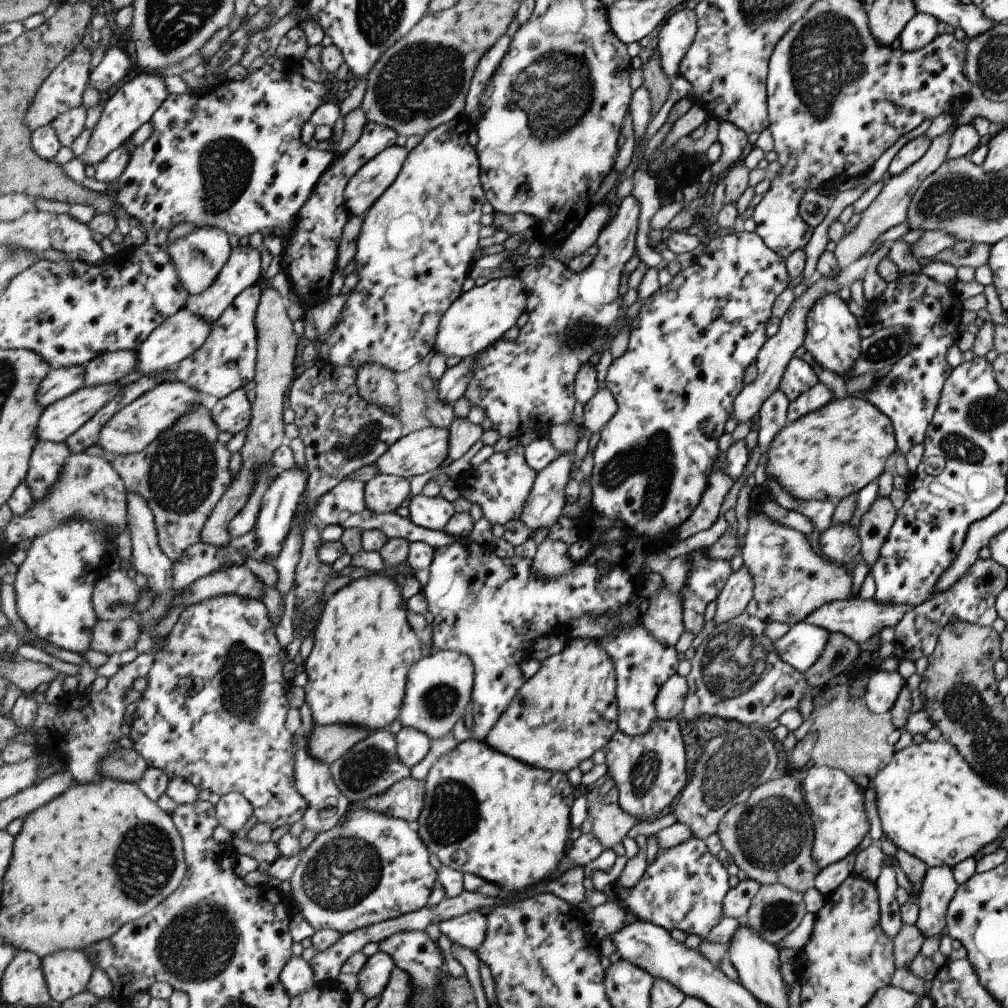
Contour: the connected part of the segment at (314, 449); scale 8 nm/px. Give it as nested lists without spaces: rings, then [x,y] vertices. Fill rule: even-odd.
[[[318,358],[316,360],[316,363],[308,370],[306,370],[300,378],[297,378],[295,382],[293,382],[291,388],[290,388],[290,396],[289,396],[289,402],[290,402],[290,408],[295,412],[296,419],[294,420],[294,424],[298,427],[300,431],[300,439],[303,441],[306,453],[306,468],[308,470],[308,486],[306,487],[307,490],[304,493],[303,500],[301,500],[301,504],[298,505],[298,512],[297,512],[297,518],[293,524],[293,528],[291,528],[291,532],[289,532],[289,536],[287,536],[287,540],[285,540],[285,546],[283,546],[283,552],[281,552],[281,556],[275,560],[275,562],[272,562],[272,565],[276,569],[277,572],[277,584],[275,584],[275,587],[279,594],[281,594],[281,598],[283,598],[283,608],[284,608],[284,600],[289,594],[289,590],[291,590],[291,586],[296,586],[296,569],[299,565],[299,560],[301,560],[301,544],[303,544],[303,522],[305,522],[305,514],[307,512],[314,512],[315,508],[317,507],[317,504],[321,502],[321,498],[329,492],[329,490],[333,490],[337,484],[341,484],[343,482],[343,478],[347,478],[349,474],[353,474],[355,470],[359,470],[359,468],[363,468],[363,466],[369,466],[375,464],[395,442],[398,442],[401,440],[401,438],[404,438],[403,433],[403,422],[401,422],[401,418],[399,414],[389,414],[387,410],[383,410],[381,406],[377,406],[375,402],[367,402],[363,396],[361,396],[361,392],[359,392],[359,386],[357,386],[357,368],[354,368],[351,365],[346,365],[345,367],[337,366],[336,364],[327,362],[321,358]]]

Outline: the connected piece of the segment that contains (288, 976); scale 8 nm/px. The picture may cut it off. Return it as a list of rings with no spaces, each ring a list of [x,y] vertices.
[[[296,956],[287,964],[286,969],[282,971],[281,982],[283,982],[283,986],[287,988],[291,997],[303,994],[303,992],[315,988],[320,983],[315,978],[311,961]]]

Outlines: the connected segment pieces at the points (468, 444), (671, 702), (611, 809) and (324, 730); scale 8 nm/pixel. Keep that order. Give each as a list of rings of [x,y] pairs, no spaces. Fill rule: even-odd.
[[[456,418],[449,430],[449,458],[453,461],[465,456],[483,438],[483,426],[473,424],[469,418]]]
[[[675,674],[659,690],[658,699],[654,706],[659,720],[671,720],[677,717],[682,710],[684,697],[688,687],[686,678]]]
[[[595,796],[591,804],[593,816],[592,833],[605,846],[605,850],[615,848],[620,852],[621,842],[629,830],[639,823],[639,820],[620,806],[619,802],[605,804],[603,797]]]
[[[347,724],[315,725],[309,737],[309,754],[331,765],[342,758],[355,744],[368,738],[369,732],[361,726]]]

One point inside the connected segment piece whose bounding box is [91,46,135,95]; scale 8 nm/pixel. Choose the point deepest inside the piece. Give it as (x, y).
(115, 65)

